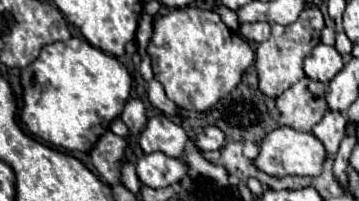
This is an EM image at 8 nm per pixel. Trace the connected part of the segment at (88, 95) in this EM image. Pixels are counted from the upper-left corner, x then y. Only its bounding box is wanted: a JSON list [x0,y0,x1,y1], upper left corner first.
[20,37,132,151]

